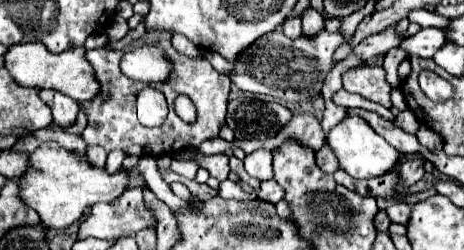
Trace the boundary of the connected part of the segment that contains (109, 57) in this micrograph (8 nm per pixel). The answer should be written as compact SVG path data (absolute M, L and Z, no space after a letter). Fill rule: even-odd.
M146 34L146 36L158 36L160 38L160 48L166 52L172 64L172 72L168 82L150 82L148 86L160 90L166 100L168 100L168 120L158 126L158 128L146 128L138 122L136 118L136 96L138 92L146 86L142 82L130 82L120 70L120 60L126 54L126 50L106 50L106 48L96 48L86 52L86 60L96 72L96 78L102 86L102 92L98 92L92 100L82 102L82 110L88 118L88 126L80 134L88 146L102 146L106 152L112 150L122 150L128 156L170 156L170 152L180 152L192 146L200 146L204 140L214 138L220 134L222 126L226 124L226 104L228 104L228 94L230 94L230 78L220 74L218 70L212 68L212 64L206 58L188 58L178 54L172 44L170 44L170 34ZM186 94L194 106L196 106L196 122L188 124L184 122L176 110L174 110L174 100L178 96Z

